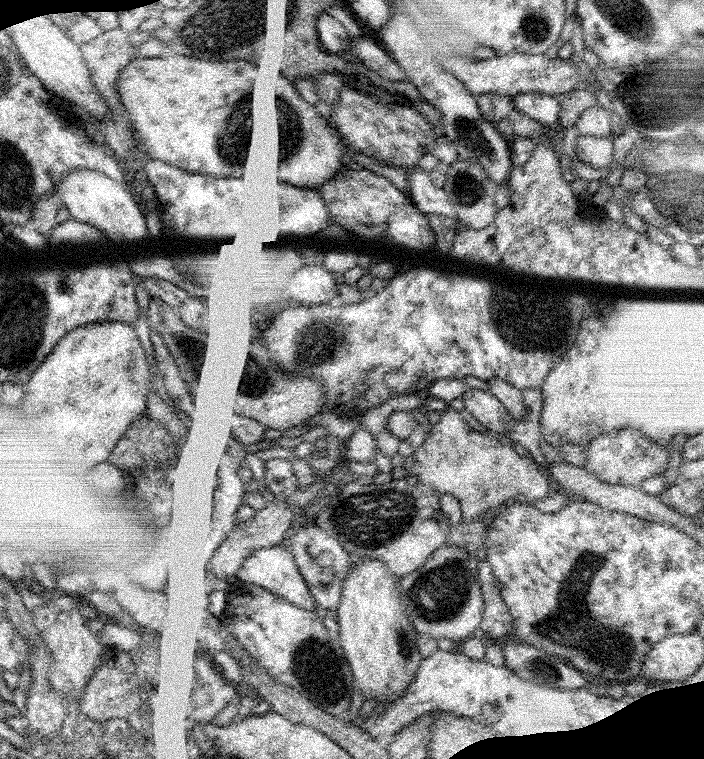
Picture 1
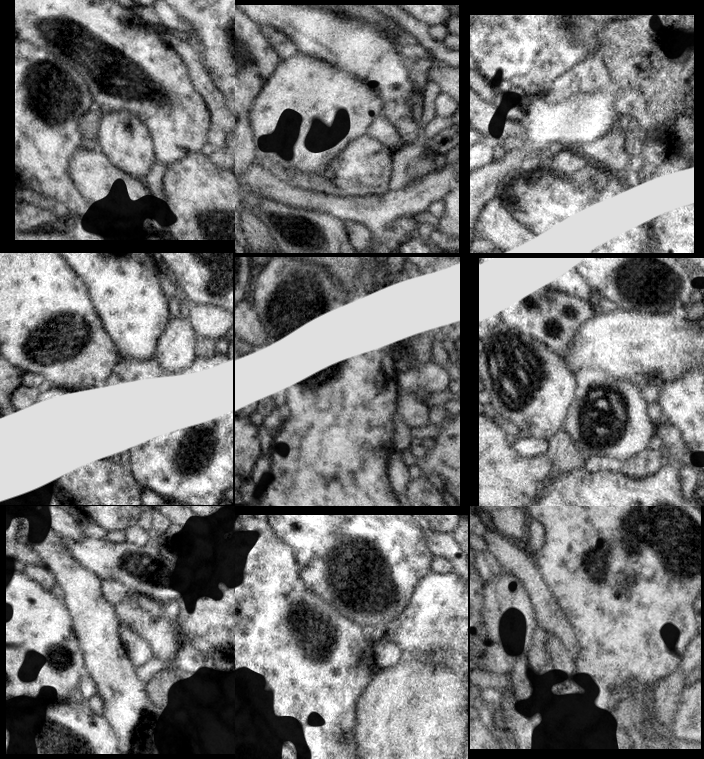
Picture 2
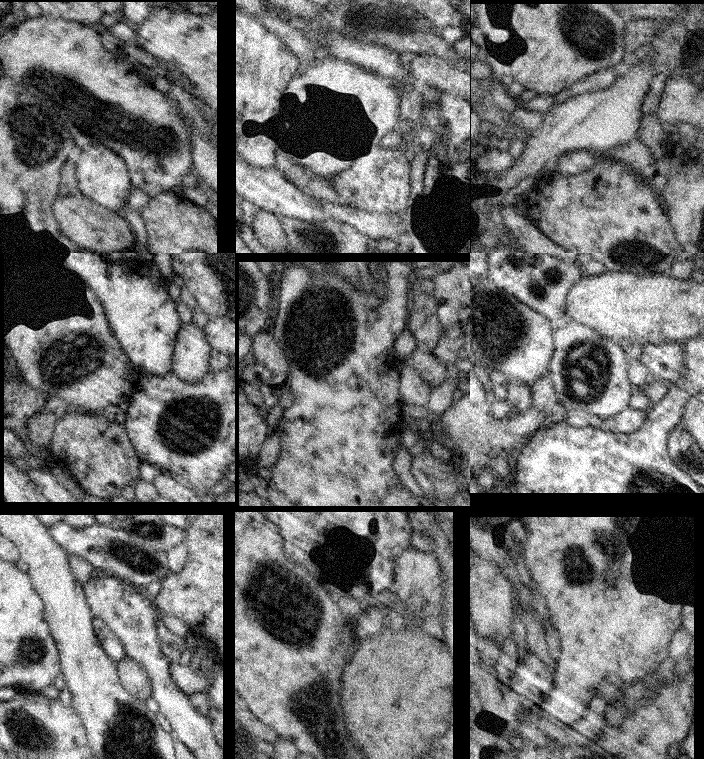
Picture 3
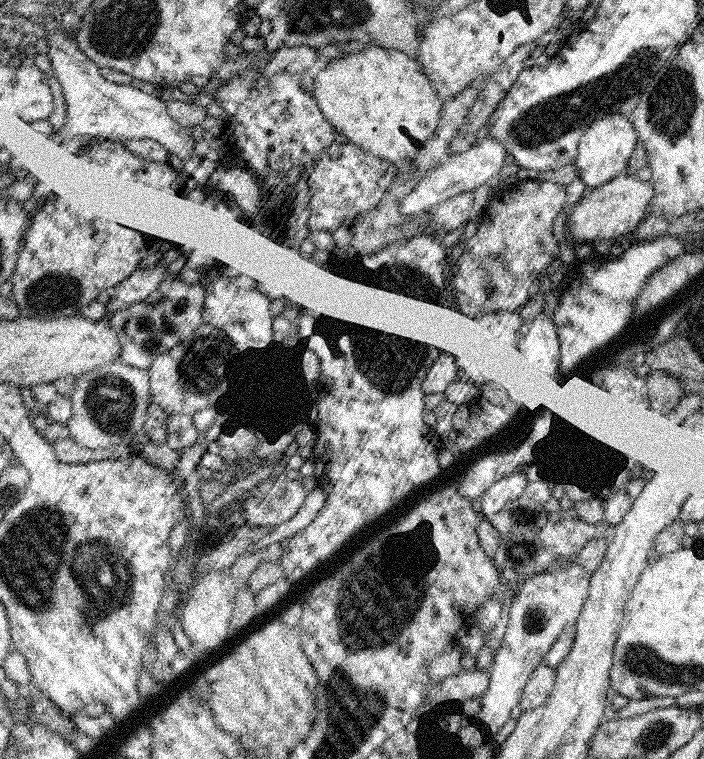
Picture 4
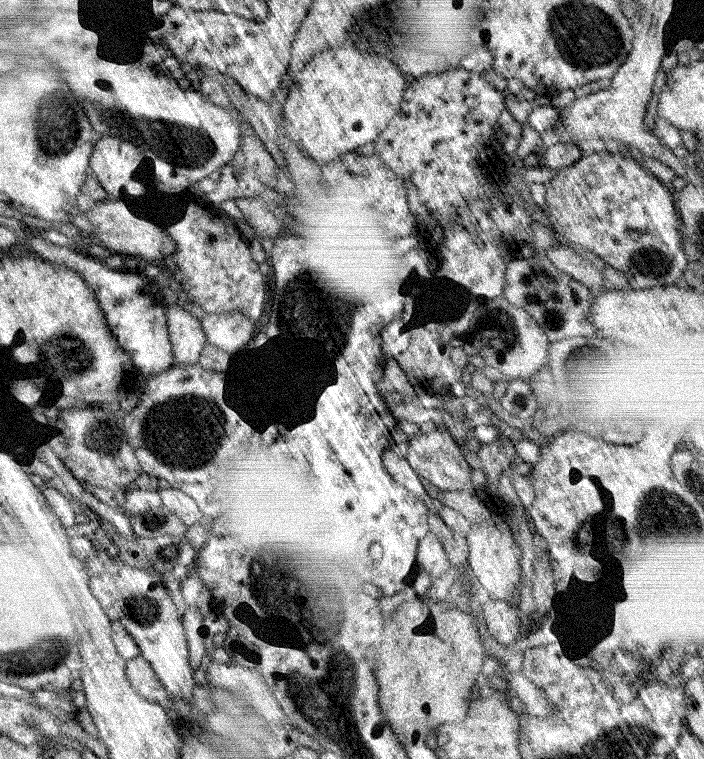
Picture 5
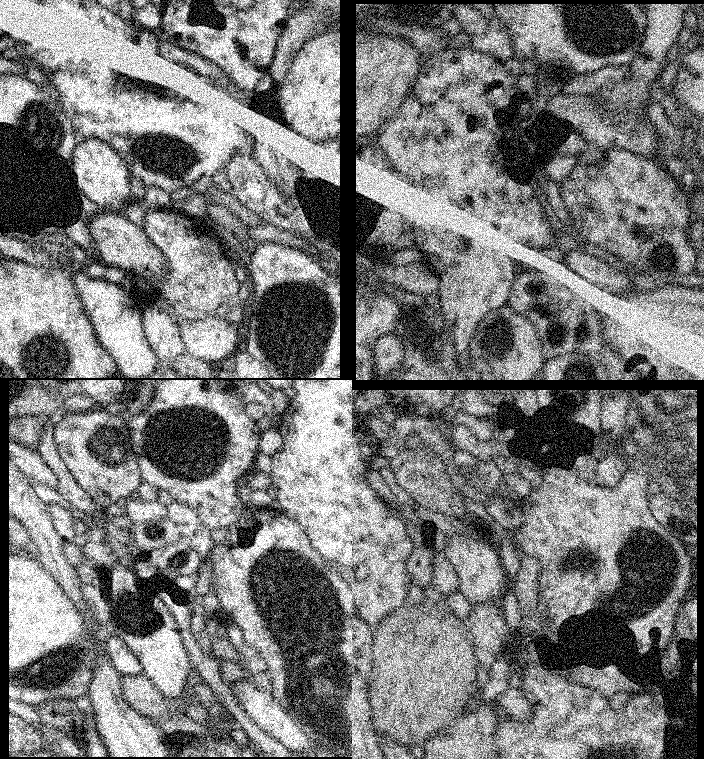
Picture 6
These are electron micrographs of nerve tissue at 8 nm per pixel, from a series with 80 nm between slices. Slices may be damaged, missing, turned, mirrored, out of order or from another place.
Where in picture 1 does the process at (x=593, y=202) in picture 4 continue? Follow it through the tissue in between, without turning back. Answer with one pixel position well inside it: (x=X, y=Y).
(x=93, y=197)

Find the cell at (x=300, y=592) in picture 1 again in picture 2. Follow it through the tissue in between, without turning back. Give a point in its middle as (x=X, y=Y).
(x=495, y=224)

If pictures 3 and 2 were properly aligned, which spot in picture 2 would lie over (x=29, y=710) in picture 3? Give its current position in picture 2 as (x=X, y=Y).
(x=57, y=723)

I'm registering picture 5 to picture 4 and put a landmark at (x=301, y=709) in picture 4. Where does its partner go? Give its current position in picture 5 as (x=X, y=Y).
(x=381, y=700)

